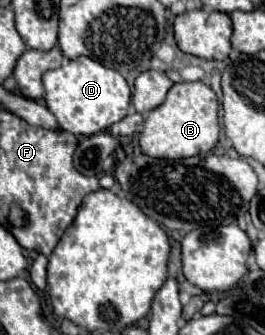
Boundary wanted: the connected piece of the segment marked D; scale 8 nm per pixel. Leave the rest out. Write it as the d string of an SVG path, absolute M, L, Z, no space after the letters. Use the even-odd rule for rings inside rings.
M77 57L65 61L59 69L47 71L43 75L45 103L49 111L57 117L63 131L73 135L91 137L95 133L107 131L113 123L121 121L131 103L131 89L123 75L115 69L107 69L89 57Z

